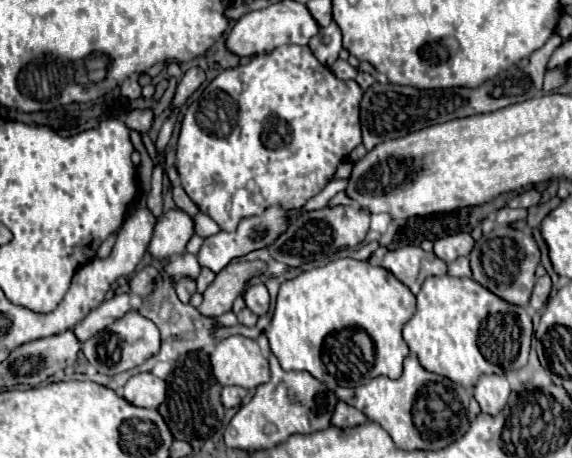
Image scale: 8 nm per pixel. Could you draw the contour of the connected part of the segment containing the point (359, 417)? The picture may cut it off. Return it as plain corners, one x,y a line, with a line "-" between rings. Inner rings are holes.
340,402
336,406
336,412
334,412
334,418
332,418
332,424
338,426
338,428
344,428
344,426
358,426
358,424
364,424
368,418
364,416
364,412
360,412
358,408
346,404
346,402

